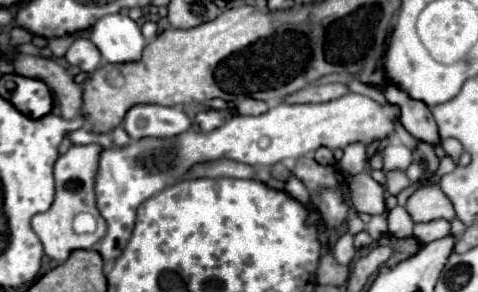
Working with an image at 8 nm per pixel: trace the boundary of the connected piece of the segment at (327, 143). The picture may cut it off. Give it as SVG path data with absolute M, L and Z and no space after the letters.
M349 93L327 103L287 105L279 103L259 117L245 117L233 113L221 127L213 131L187 129L175 137L141 137L131 139L125 147L107 147L99 153L99 169L95 177L97 209L107 223L107 233L99 241L97 251L103 261L113 261L125 249L139 203L161 193L163 189L183 181L183 177L195 167L219 159L231 159L247 165L271 167L283 159L293 159L317 147L345 147L353 141L371 143L393 133L393 121L399 117L399 109L393 105L379 105L377 101Z

